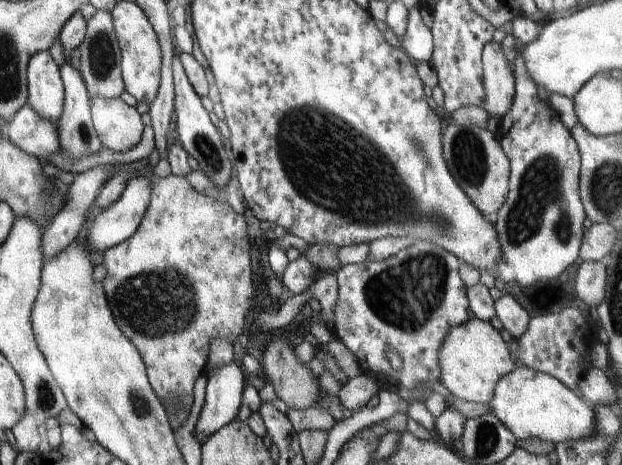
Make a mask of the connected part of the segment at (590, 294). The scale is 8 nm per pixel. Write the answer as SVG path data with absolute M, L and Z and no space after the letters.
M584 261L576 274L576 294L586 306L600 306L606 294L606 268L601 262Z

